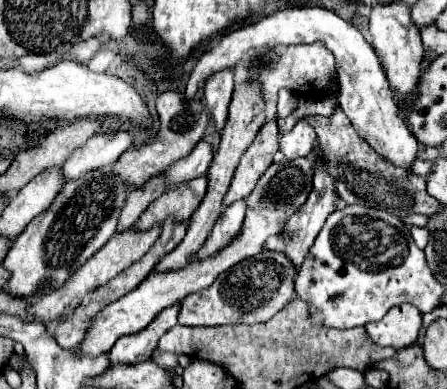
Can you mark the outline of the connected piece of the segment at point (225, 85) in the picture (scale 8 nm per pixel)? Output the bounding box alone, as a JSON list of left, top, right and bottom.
[204,70,234,130]

